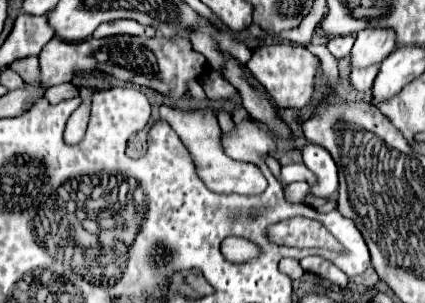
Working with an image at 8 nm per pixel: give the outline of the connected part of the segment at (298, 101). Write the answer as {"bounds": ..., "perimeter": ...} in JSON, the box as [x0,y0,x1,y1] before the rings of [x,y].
{"bounds":[247,43,319,109],"perimeter":[[[271,43],[257,47],[253,51],[253,57],[247,61],[249,71],[257,77],[257,81],[271,93],[271,97],[279,103],[279,107],[293,107],[303,109],[313,99],[313,87],[315,87],[315,75],[319,67],[319,57],[313,55],[303,45],[291,45],[291,43]]]}

